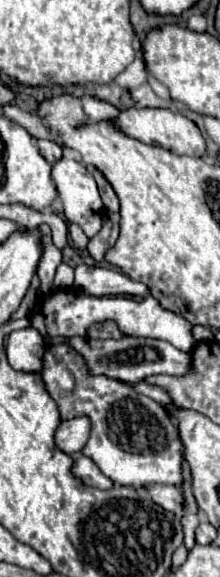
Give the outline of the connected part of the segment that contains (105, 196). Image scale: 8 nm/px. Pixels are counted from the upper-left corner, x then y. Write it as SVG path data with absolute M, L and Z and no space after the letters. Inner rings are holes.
M91 169L91 173L93 173L95 181L97 181L97 187L99 187L99 193L101 193L101 199L103 199L105 209L107 209L109 213L119 211L119 201L117 201L117 195L115 195L113 187L109 185L109 181L107 181L107 179L97 171L97 169Z

